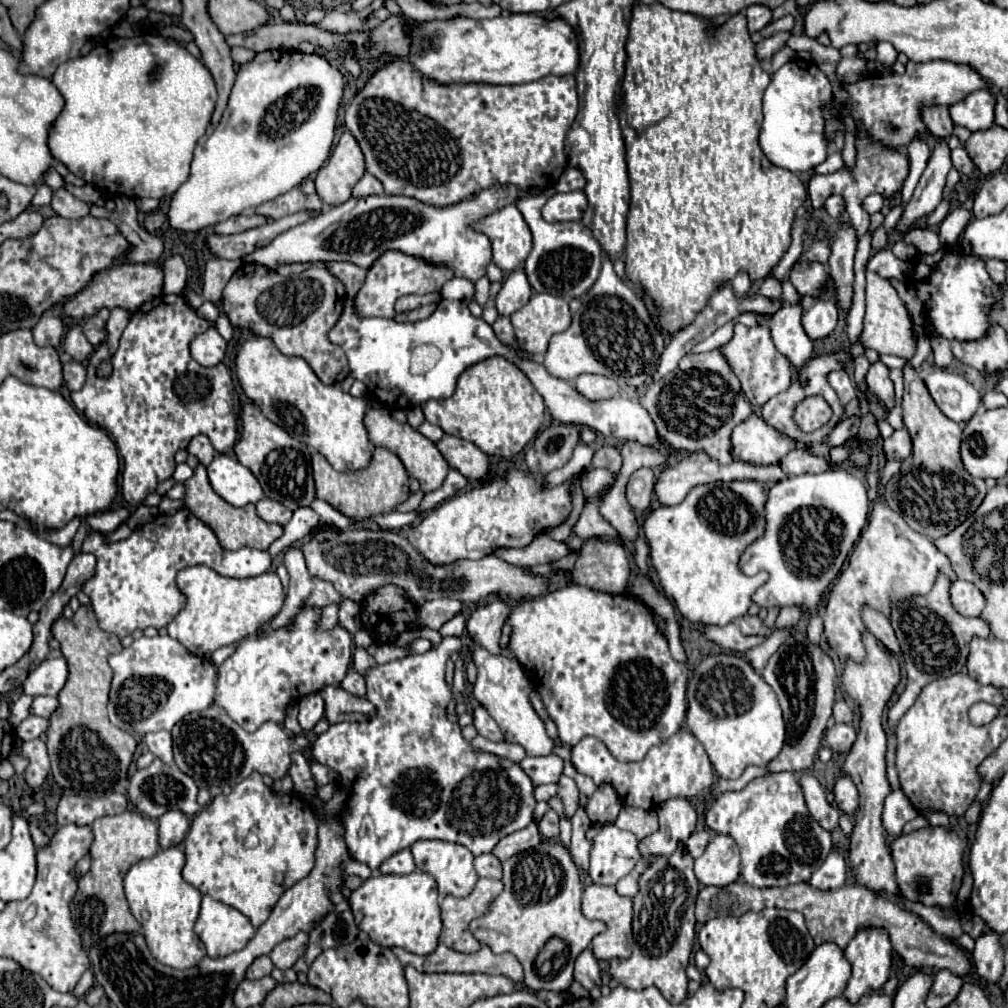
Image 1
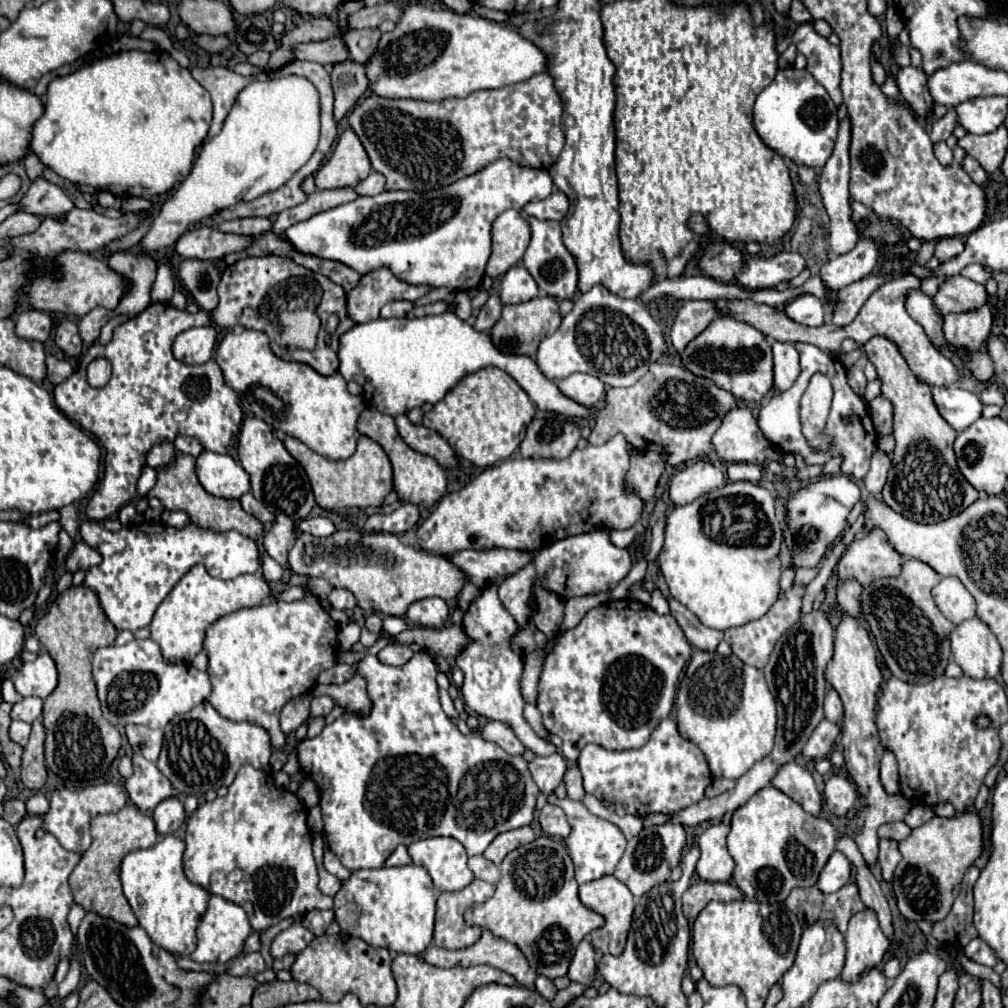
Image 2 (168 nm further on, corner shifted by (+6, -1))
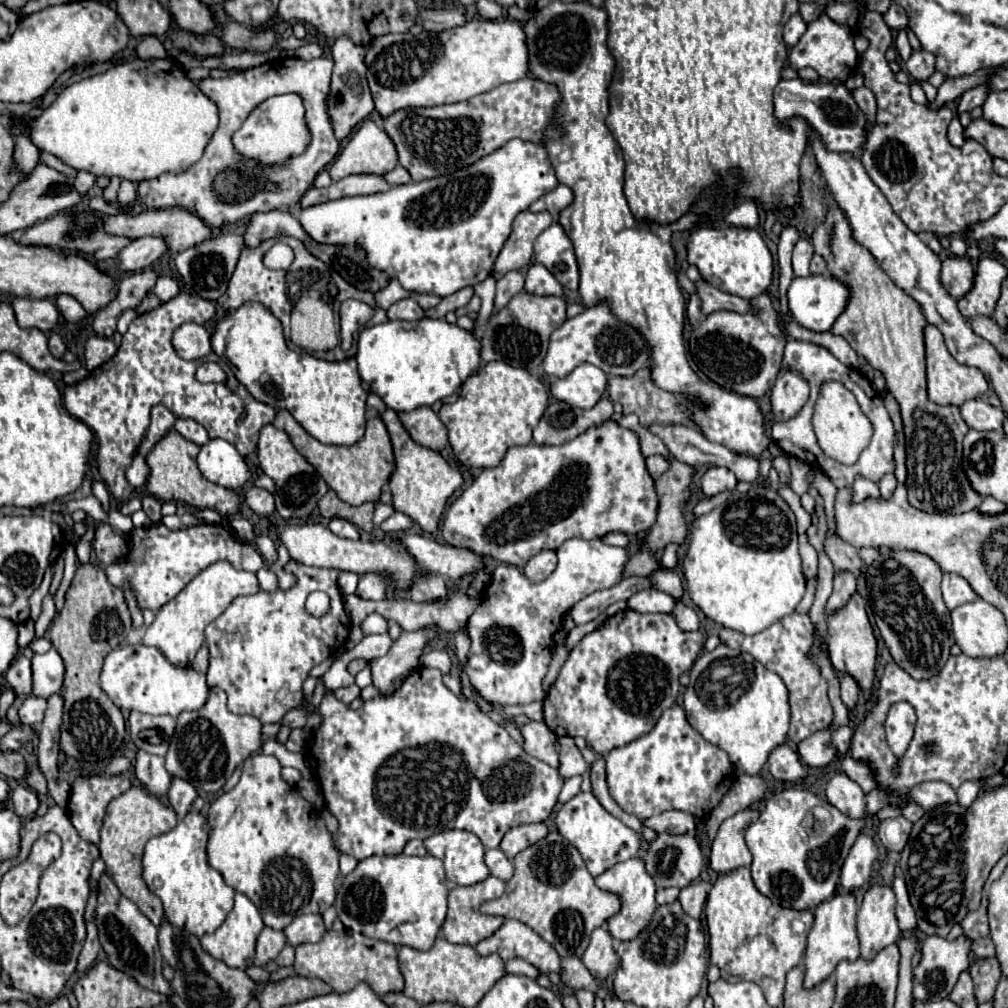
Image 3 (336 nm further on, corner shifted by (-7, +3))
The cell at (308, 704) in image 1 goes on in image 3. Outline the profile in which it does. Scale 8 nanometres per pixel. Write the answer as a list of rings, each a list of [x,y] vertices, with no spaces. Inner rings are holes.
[[[350,685],[350,687],[342,687],[342,689],[336,689],[334,691],[334,695],[342,701],[342,703],[346,703],[346,705],[350,705],[356,697],[360,697],[360,687],[358,685]]]

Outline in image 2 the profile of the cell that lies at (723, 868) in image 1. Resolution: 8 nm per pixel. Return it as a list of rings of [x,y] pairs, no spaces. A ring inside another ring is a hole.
[[[719,823],[709,827],[701,833],[697,839],[697,845],[701,849],[701,857],[697,861],[697,875],[703,881],[729,881],[733,875],[733,857],[727,849],[727,835],[729,825]]]

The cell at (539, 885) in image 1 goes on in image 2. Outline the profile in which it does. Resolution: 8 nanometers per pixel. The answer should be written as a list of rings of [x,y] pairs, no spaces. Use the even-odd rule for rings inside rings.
[[[539,837],[515,851],[511,851],[499,865],[501,879],[495,895],[465,911],[467,925],[479,925],[493,933],[493,937],[511,941],[527,957],[531,969],[547,979],[567,975],[571,957],[579,941],[603,925],[603,917],[587,909],[577,895],[577,881],[573,875],[573,861],[563,841]]]

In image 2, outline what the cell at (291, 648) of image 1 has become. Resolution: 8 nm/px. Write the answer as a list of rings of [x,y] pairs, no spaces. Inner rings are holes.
[[[307,593],[303,601],[293,603],[269,603],[251,609],[239,609],[217,619],[205,639],[205,651],[209,655],[207,673],[211,677],[213,693],[209,697],[211,705],[219,711],[221,717],[237,723],[255,723],[269,731],[271,743],[275,749],[285,745],[285,735],[279,729],[279,713],[287,701],[309,693],[317,685],[321,671],[335,665],[337,653],[337,623],[323,611],[317,597]]]

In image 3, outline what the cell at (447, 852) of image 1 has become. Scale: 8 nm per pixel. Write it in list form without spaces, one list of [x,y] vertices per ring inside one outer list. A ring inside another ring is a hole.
[[[446,829],[424,839],[430,855],[440,857],[446,867],[446,877],[456,885],[474,885],[484,881],[490,873],[484,863],[484,845],[470,831]]]

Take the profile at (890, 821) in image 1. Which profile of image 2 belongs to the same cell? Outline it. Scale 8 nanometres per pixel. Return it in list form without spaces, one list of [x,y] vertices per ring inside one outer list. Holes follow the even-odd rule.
[[[879,839],[879,865],[881,865],[885,881],[891,881],[893,871],[899,861],[901,861],[901,853],[897,849],[897,841]]]

